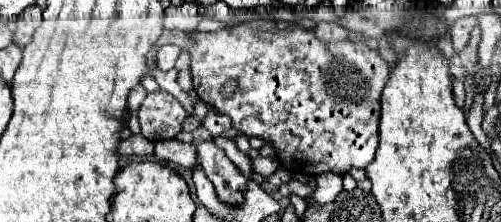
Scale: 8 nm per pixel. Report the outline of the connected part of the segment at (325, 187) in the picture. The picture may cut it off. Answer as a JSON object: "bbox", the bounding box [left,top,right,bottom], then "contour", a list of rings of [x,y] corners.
{"bbox":[305,174,341,204],"contour":[[[323,174],[321,180],[317,180],[317,188],[311,196],[305,198],[307,204],[327,204],[333,202],[337,198],[337,194],[341,192],[341,176],[337,174]]]}

